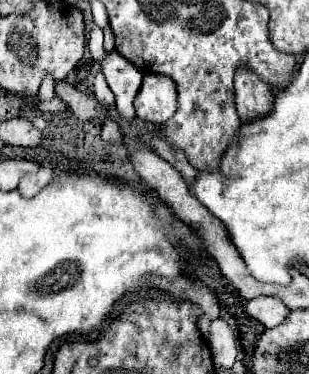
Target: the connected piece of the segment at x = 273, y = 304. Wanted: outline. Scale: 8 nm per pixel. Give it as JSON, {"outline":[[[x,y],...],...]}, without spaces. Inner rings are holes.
{"outline":[[[262,296],[246,302],[246,314],[264,324],[266,328],[278,326],[288,316],[288,312],[290,310],[282,304],[282,300],[272,296]]]}

